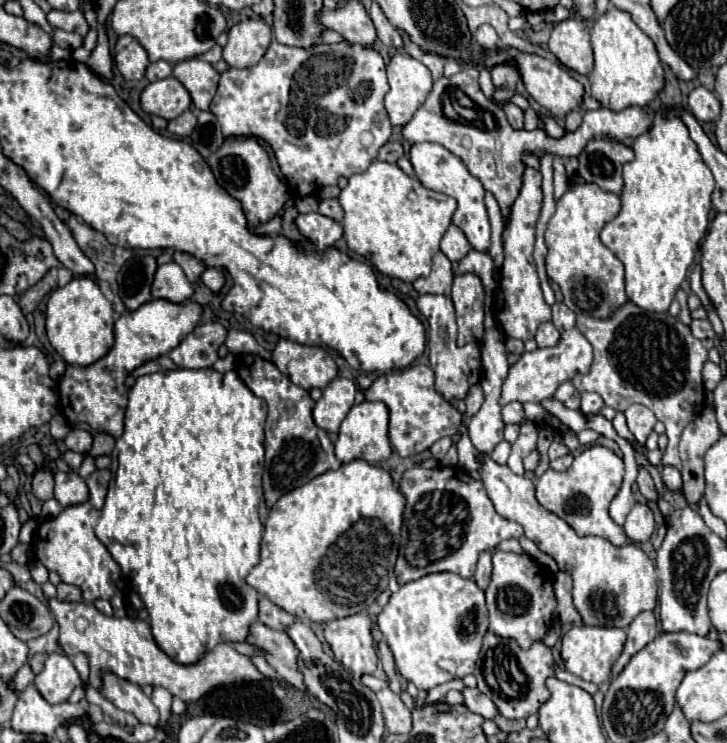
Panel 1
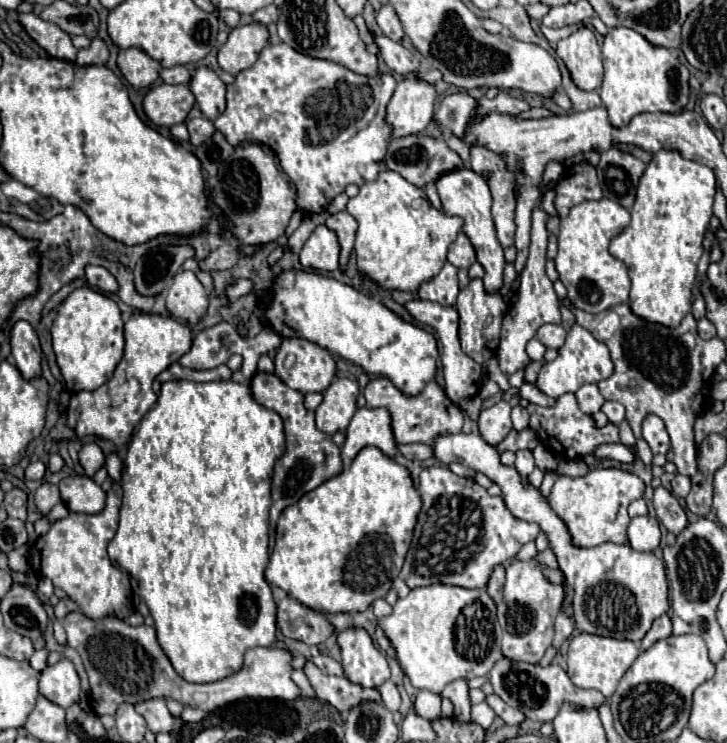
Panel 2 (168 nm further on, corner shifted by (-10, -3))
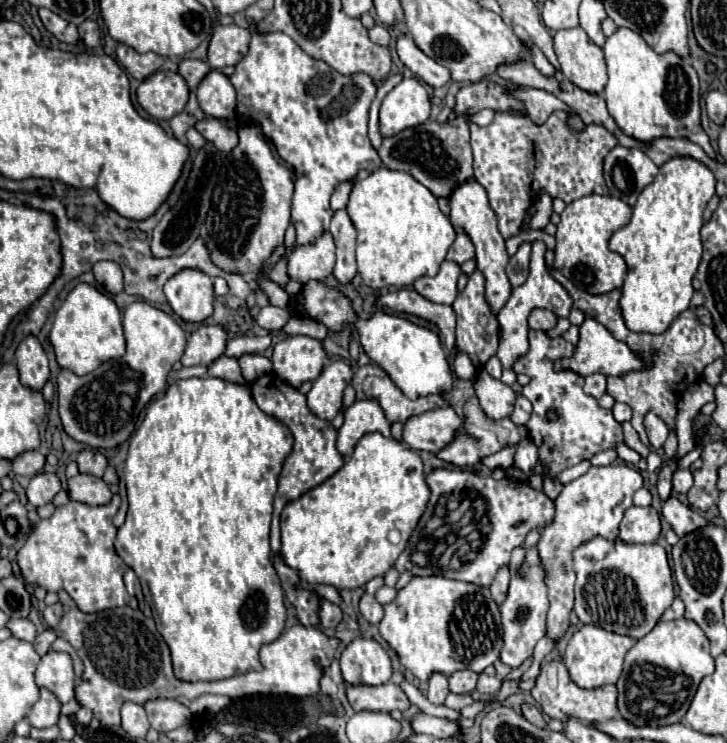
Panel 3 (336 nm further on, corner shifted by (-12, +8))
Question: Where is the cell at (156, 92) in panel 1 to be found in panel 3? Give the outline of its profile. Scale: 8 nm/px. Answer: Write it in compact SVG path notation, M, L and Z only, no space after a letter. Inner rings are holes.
M160 70L138 86L140 106L158 120L170 120L180 114L188 102L188 84L178 72Z

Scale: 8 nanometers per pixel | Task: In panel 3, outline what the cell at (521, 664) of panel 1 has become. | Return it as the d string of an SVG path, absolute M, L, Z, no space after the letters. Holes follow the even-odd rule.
M552 660L552 662L542 664L542 670L540 670L530 694L540 704L540 708L544 710L546 716L562 720L562 722L568 716L576 716L580 722L586 720L590 724L598 724L598 722L606 722L606 720L612 720L618 716L616 686L600 686L594 690L584 690L572 682L564 662L560 662L560 660Z

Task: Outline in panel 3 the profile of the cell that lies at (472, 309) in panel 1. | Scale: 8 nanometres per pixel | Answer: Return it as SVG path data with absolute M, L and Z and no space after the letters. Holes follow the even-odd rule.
M474 270L474 274L470 276L466 288L454 300L452 308L454 308L456 316L458 316L458 322L456 322L456 348L468 352L474 366L482 368L496 354L500 326L498 326L498 320L496 320L496 316L494 316L494 312L492 312L492 308L490 308L490 304L486 300L484 274L480 270Z

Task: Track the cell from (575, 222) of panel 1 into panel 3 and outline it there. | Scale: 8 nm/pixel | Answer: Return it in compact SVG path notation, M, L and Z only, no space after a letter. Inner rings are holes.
M590 194L570 202L560 214L560 224L556 232L554 268L560 270L568 280L572 280L576 288L588 294L606 294L610 290L622 288L628 266L620 254L608 250L608 240L612 232L628 224L630 216L632 208L614 196Z

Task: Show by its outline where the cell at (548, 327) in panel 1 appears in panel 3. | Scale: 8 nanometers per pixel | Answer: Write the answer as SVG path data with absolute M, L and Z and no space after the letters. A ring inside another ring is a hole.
M534 310L528 318L528 324L532 330L550 330L558 322L556 314L552 310Z

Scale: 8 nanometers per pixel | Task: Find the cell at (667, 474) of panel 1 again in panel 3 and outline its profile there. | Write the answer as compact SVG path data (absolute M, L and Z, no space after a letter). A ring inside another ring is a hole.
M678 468L672 478L672 490L674 494L686 494L692 486L692 474L688 468Z

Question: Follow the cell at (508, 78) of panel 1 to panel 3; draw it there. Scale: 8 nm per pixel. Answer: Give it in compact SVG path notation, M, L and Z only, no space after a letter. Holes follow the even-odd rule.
M458 114L454 120L448 120L444 124L428 120L420 126L384 138L378 154L386 168L408 172L418 182L422 182L434 196L450 196L452 188L460 184L460 180L468 180L468 176L472 176L472 150L468 126L468 114Z

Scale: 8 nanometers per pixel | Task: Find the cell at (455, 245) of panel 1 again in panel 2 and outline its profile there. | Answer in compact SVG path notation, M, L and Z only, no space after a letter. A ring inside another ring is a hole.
M460 233L458 239L450 245L448 249L448 261L454 265L454 267L462 267L462 269L468 269L472 263L476 263L476 253L474 253L474 247L470 243L470 239Z

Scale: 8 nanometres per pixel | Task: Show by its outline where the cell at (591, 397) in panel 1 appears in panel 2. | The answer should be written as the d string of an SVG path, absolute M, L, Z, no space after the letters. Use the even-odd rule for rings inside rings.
M606 401L606 403L602 405L602 411L604 411L604 415L606 415L614 425L620 425L620 423L624 421L624 417L626 417L624 405L620 405L620 403L616 403L616 401Z

